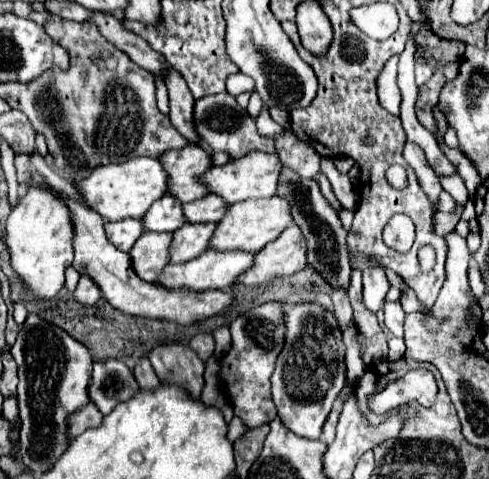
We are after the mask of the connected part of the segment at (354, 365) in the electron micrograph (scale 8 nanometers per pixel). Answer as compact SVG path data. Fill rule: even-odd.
M351 325L351 329L343 335L343 341L347 345L347 355L345 355L345 363L347 363L347 381L349 383L357 383L363 373L365 373L365 367L363 367L363 361L359 359L359 349L357 349L357 343L355 343L355 329Z

